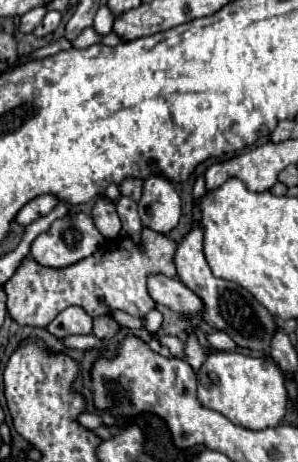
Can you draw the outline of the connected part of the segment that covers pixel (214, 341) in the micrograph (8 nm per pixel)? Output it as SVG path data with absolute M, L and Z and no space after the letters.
M211 333L207 335L207 341L217 349L217 351L235 351L237 345L231 341L231 337L227 337L227 333Z

